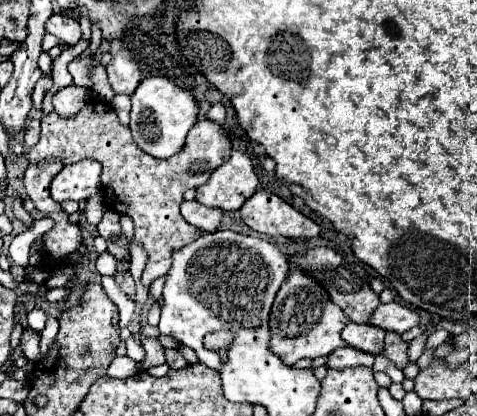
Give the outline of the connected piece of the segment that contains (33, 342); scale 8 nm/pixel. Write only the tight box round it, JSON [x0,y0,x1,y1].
[21,328,41,362]

